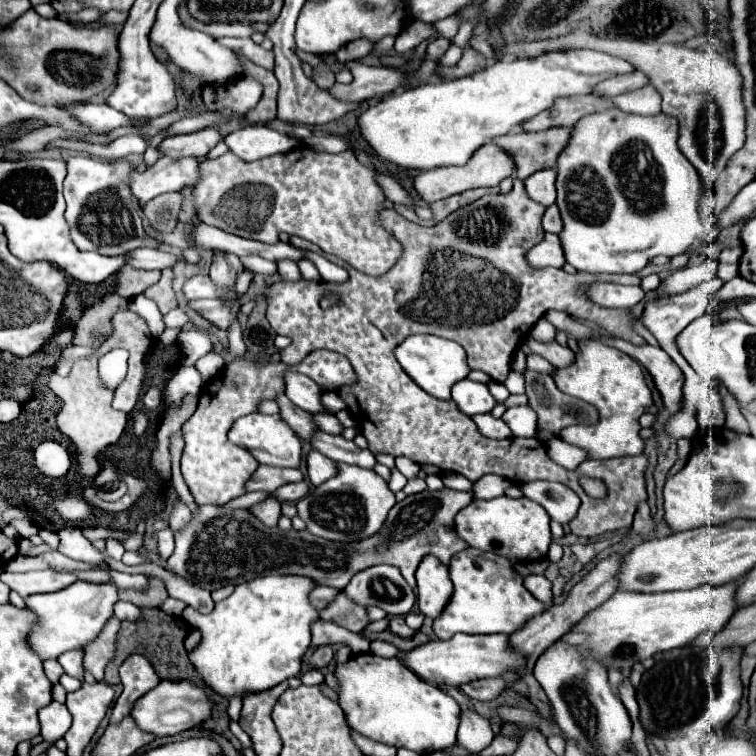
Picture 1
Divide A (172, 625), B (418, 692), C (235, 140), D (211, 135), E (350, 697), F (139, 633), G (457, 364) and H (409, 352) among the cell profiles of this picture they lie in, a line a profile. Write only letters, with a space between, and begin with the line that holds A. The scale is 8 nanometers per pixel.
A F
B E
C
D
G H

